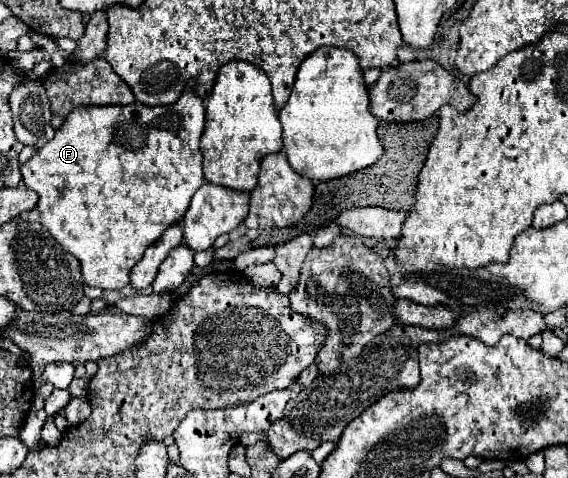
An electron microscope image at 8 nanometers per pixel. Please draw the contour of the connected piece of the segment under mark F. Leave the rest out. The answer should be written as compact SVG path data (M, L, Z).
M194 80L188 84L188 92L184 92L180 96L180 100L172 106L146 106L146 104L140 104L140 102L134 102L134 104L128 104L128 106L78 106L74 112L68 114L68 118L64 120L62 128L56 130L54 138L36 150L36 154L26 162L22 164L22 178L24 178L24 184L26 188L34 190L40 200L38 204L30 210L30 212L24 212L22 218L24 220L32 220L32 222L40 222L50 234L52 238L62 244L62 248L70 254L74 254L78 260L80 260L80 266L82 266L82 278L88 286L98 286L102 290L120 290L124 288L128 282L130 282L130 270L136 266L136 262L142 258L144 250L156 242L158 236L162 236L162 232L174 224L174 222L180 222L188 210L188 204L194 196L194 192L202 186L204 182L204 174L202 174L202 154L200 154L200 136L204 132L204 124L206 124L206 112L204 112L204 100L198 98L194 92L192 92L192 86L194 86Z

